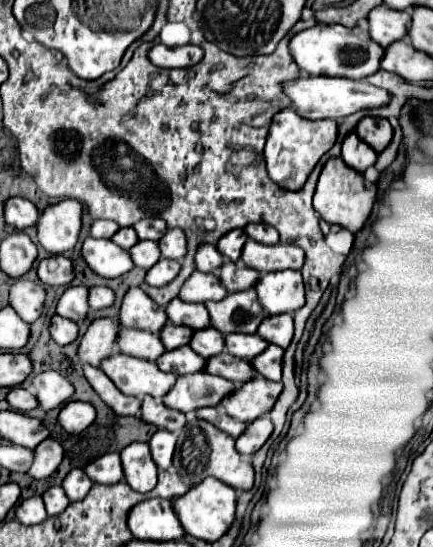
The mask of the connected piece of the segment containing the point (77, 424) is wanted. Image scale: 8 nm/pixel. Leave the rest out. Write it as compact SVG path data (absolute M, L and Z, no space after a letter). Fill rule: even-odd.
M72 400L64 404L58 416L60 426L70 434L78 434L86 430L94 420L96 420L96 408L90 402L80 402L80 400Z

